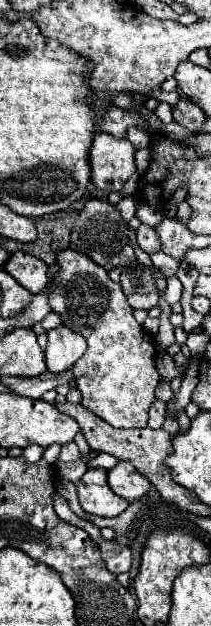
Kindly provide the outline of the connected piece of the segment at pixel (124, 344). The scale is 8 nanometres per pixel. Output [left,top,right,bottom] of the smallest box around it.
[50,249,160,429]

